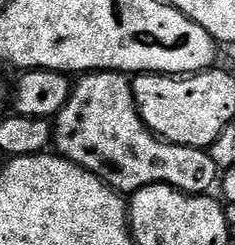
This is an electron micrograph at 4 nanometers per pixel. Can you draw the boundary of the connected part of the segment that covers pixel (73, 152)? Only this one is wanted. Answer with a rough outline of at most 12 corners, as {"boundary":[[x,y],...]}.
{"boundary":[[93,71],[54,118],[59,156],[121,195],[207,194],[208,152],[161,141],[132,82]]}

